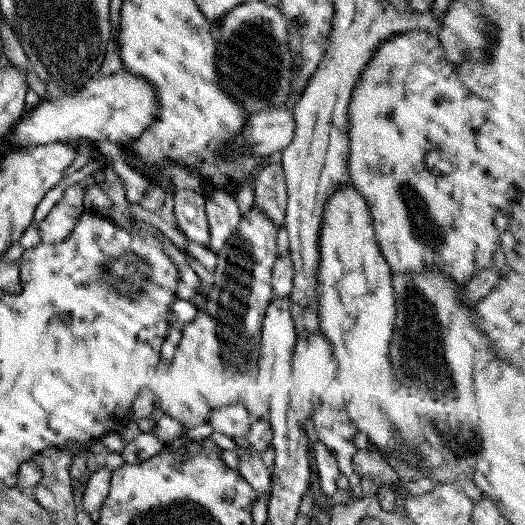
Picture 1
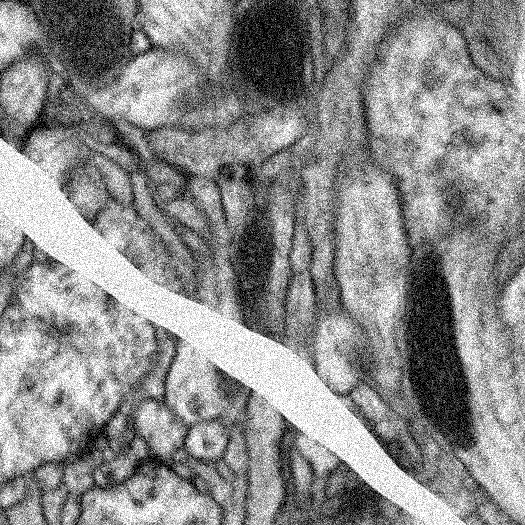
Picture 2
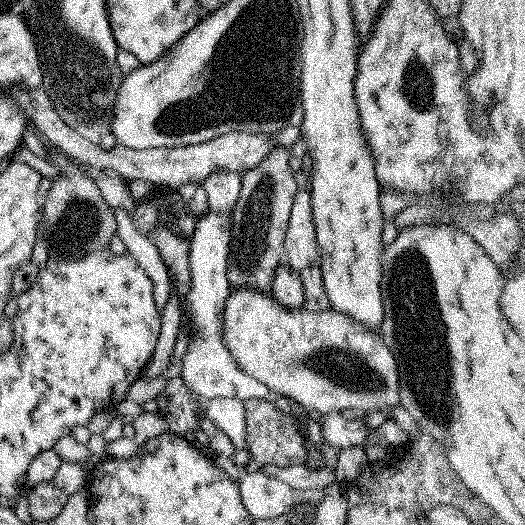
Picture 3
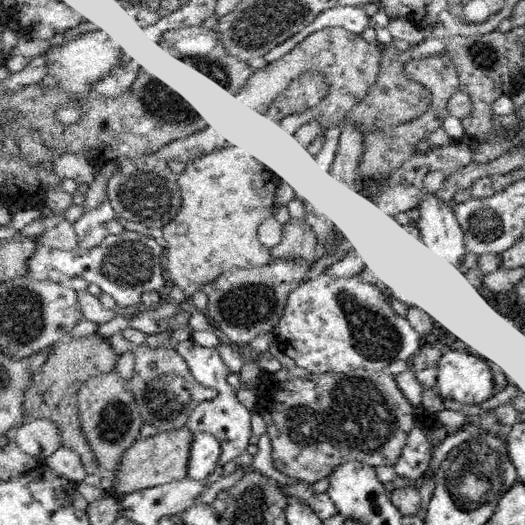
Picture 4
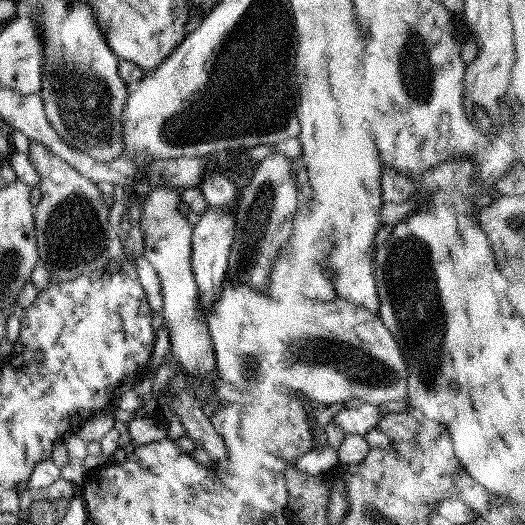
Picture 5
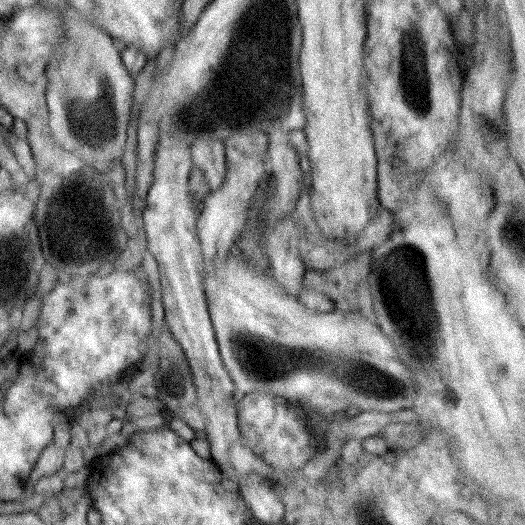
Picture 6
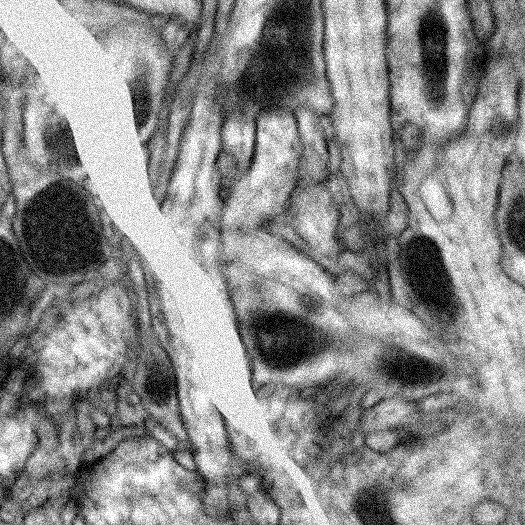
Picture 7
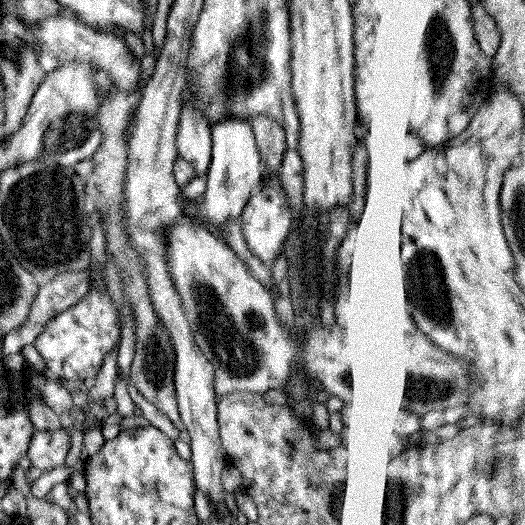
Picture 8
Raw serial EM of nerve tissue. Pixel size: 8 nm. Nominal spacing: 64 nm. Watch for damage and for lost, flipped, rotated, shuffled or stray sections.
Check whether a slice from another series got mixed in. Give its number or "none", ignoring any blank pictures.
4

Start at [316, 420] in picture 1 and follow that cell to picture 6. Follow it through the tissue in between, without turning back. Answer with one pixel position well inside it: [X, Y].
[368, 423]

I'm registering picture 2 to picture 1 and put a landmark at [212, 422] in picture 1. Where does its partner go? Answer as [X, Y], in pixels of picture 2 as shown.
[183, 445]

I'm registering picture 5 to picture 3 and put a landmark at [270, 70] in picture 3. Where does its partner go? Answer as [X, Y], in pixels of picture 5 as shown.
[268, 80]

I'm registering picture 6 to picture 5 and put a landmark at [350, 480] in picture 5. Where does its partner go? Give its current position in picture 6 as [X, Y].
[348, 490]

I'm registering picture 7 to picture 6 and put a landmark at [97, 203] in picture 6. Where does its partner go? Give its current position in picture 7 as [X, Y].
[77, 215]

